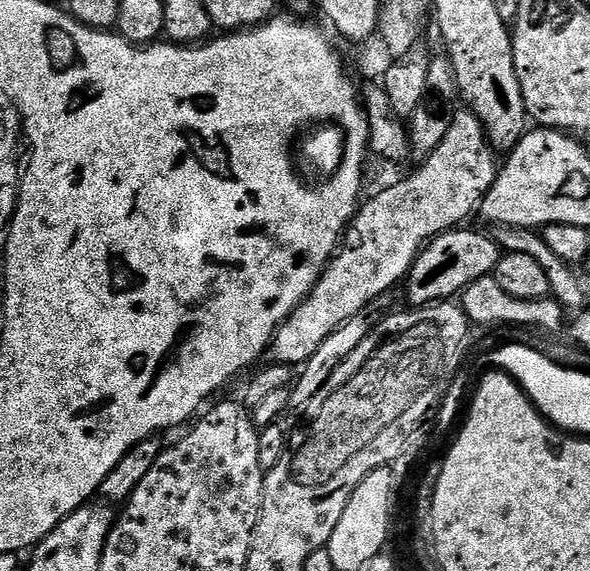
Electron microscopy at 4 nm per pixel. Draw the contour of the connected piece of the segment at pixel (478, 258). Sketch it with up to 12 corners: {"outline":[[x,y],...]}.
{"outline":[[446,231],[404,280],[411,308],[461,296],[504,254],[489,234]]}

